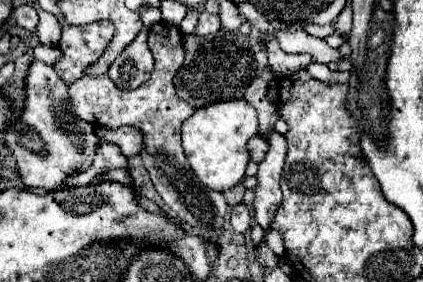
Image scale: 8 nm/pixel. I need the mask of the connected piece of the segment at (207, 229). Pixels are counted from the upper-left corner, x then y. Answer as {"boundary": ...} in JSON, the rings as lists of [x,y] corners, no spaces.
{"boundary":[[[157,23],[149,33],[149,49],[155,57],[155,67],[151,79],[137,89],[119,89],[111,83],[109,75],[81,77],[77,83],[69,85],[69,107],[79,119],[95,123],[99,127],[116,129],[128,125],[145,133],[145,147],[141,159],[151,175],[151,181],[165,201],[165,205],[181,219],[181,223],[191,225],[203,239],[219,243],[223,235],[223,217],[227,211],[227,201],[219,191],[211,191],[199,183],[191,171],[183,147],[181,147],[181,123],[195,111],[189,103],[177,97],[173,87],[173,77],[183,63],[183,39],[179,27],[169,23]]]}

